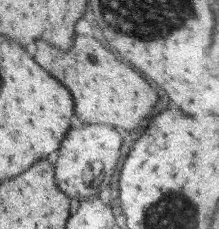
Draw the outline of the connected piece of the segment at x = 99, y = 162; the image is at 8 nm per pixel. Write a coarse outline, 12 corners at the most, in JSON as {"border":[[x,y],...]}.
{"border":[[74,123],[56,159],[72,199],[98,194],[120,161],[122,133]]}

